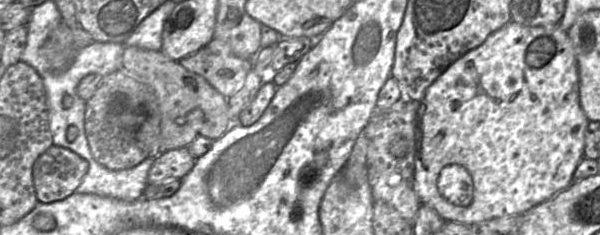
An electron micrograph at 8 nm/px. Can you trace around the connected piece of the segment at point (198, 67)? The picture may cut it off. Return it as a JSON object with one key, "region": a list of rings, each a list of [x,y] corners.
{"region":[[[217,38],[178,62],[186,70],[204,77],[227,99],[237,91],[253,68],[250,59],[238,57],[226,41]]]}

